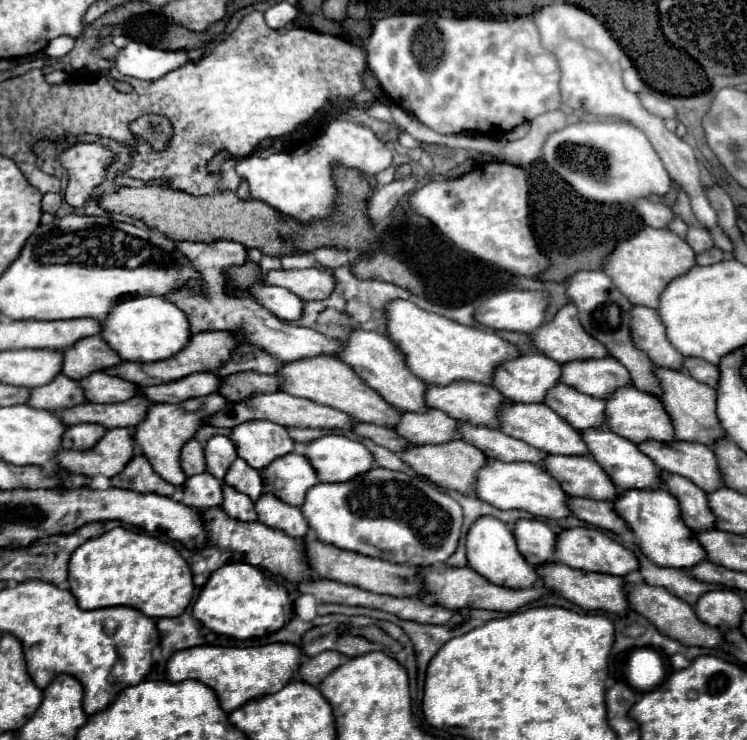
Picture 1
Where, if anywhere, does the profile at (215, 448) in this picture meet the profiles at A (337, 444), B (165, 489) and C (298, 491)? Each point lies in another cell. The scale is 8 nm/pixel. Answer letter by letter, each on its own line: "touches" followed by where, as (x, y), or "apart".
A: apart
B: apart
C: apart

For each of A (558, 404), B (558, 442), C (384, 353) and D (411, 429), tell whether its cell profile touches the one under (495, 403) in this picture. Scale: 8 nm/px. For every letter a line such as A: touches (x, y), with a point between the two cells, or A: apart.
A: apart
B: touches (500, 414)
C: touches (425, 397)
D: touches (446, 413)

